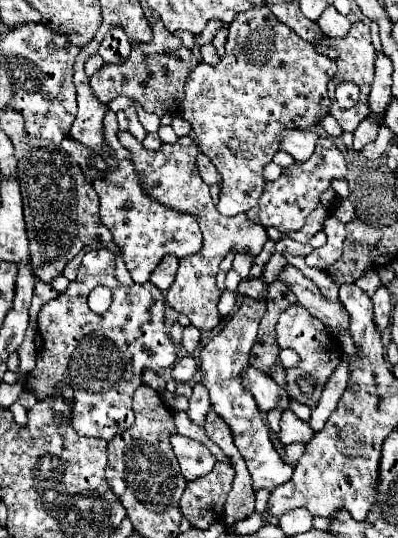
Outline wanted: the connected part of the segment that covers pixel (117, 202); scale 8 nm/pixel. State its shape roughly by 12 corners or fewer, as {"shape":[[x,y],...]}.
{"shape":[[105,113],[109,167],[65,137],[101,201],[101,221],[135,283],[203,245],[189,213],[143,193],[117,117]]}

